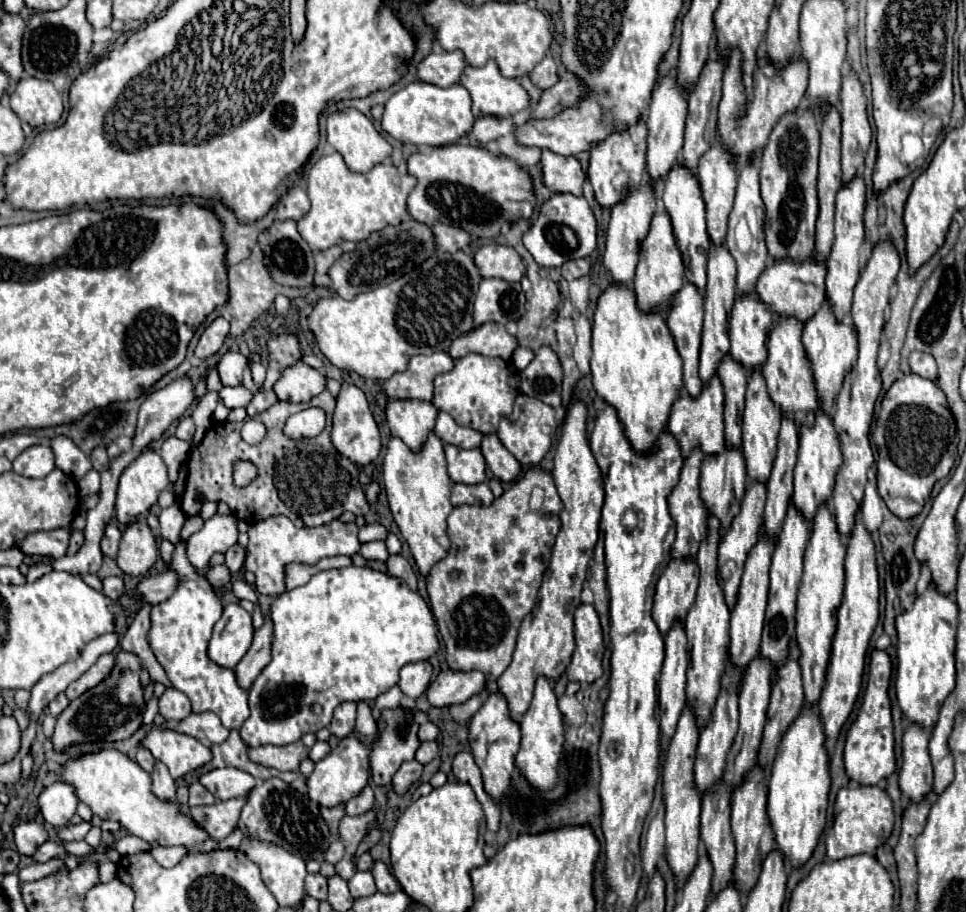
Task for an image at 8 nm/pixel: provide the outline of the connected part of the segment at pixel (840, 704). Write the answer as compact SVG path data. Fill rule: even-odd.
M861 509L855 515L855 527L847 539L847 559L845 559L845 591L841 607L837 609L837 631L833 637L831 647L831 659L827 665L825 675L825 687L821 691L819 699L819 713L825 725L825 745L831 751L837 735L849 717L859 689L861 689L861 677L865 667L865 653L869 647L869 639L873 635L873 629L879 619L879 577L875 567L875 545L871 539L871 533L867 531L863 523Z

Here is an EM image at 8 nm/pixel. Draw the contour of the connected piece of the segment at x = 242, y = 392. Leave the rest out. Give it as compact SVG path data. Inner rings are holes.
M243 385L239 387L223 387L219 391L219 399L225 403L227 409L235 409L235 407L245 407L251 401L253 393L247 391Z

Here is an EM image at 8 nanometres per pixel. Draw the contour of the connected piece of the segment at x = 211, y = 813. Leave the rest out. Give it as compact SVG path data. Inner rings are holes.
M247 797L239 799L229 799L229 801L219 801L215 805L199 805L199 807L183 807L181 811L189 815L211 839L219 841L231 835L231 831L237 827L239 813Z

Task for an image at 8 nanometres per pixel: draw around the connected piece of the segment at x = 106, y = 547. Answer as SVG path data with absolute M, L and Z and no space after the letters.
M109 523L105 527L103 539L101 540L100 547L104 556L116 558L119 541L121 541L121 531L115 527L115 523Z

